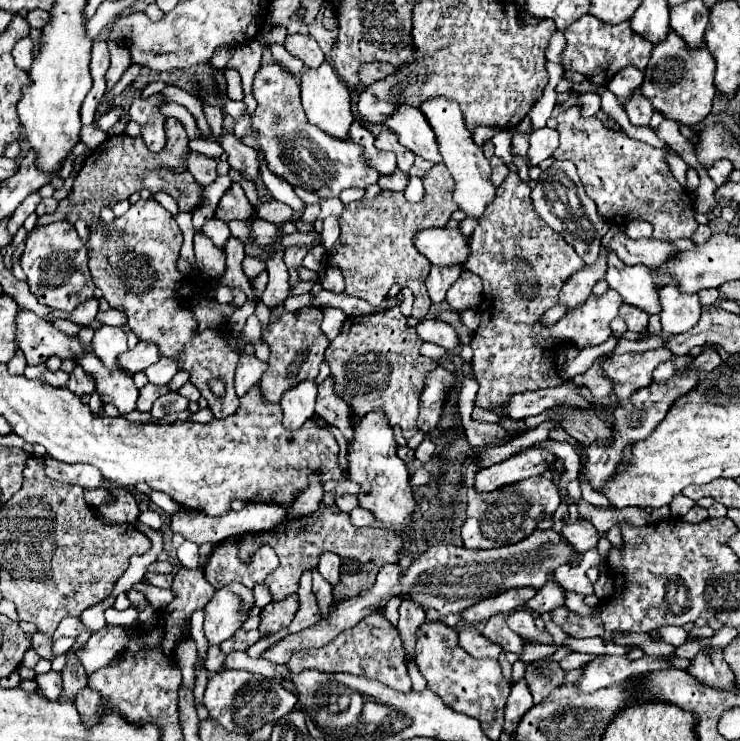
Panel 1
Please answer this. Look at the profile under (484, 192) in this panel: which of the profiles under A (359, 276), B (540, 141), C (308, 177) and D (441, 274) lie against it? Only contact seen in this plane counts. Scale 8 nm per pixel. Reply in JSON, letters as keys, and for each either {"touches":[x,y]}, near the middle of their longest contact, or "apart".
{"A":{"touches":[454,184]},"B":"apart","C":"apart","D":"apart"}

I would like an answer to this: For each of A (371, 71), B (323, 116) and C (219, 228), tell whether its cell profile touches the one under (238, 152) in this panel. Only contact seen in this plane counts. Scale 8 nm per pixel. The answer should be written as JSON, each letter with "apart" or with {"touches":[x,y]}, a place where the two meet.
{"A":"apart","B":"apart","C":"apart"}

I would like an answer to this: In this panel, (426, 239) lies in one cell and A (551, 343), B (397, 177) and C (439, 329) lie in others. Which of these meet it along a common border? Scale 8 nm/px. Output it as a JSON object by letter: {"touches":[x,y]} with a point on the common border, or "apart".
{"A":{"touches":[468,254]},"B":"apart","C":"apart"}

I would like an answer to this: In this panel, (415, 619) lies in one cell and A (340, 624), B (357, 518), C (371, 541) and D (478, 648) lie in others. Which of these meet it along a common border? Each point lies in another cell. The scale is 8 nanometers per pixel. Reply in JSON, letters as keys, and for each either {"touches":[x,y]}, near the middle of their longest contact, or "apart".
{"A":{"touches":[415,604]},"B":"apart","C":"apart","D":"apart"}

